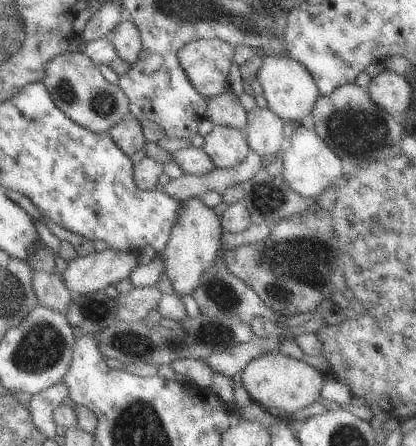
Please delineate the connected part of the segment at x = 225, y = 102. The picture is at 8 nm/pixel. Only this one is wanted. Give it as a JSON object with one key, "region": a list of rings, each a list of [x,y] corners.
{"region":[[[231,89],[208,101],[206,117],[214,125],[223,125],[236,129],[245,129],[248,123],[245,109]]]}

